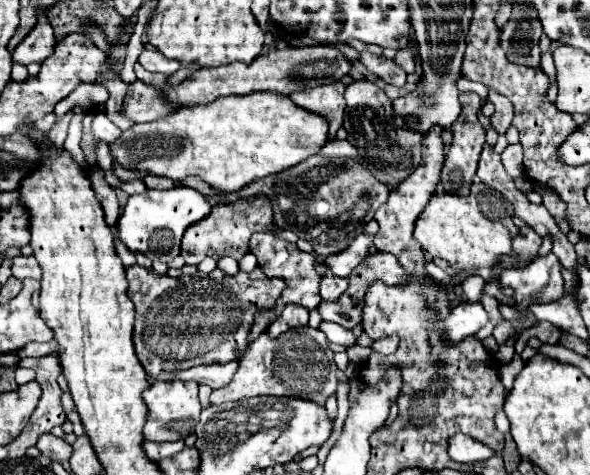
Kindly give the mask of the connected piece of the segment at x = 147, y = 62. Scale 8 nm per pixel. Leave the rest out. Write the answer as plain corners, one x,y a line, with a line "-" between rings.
156,48
152,50
144,50
138,58
138,62
142,64
144,70
148,72
160,72
160,74
174,74
178,68
180,68
180,62
178,60
168,60
164,54
160,54

